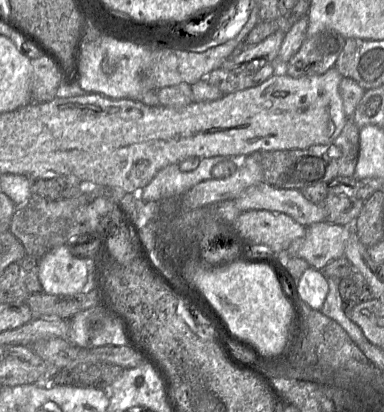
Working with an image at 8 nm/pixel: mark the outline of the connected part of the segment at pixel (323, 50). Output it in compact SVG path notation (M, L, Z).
M332 29L306 37L297 53L280 67L291 77L323 74L334 67L343 50L345 38Z

